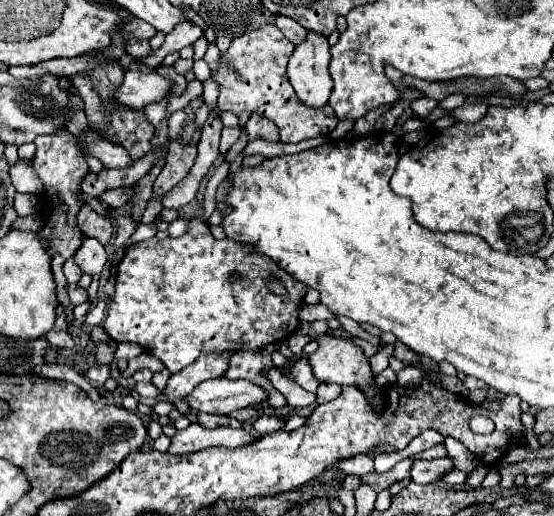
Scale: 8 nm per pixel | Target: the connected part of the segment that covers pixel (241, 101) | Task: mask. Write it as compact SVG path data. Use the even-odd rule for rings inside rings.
M274 24L234 38L228 52L220 56L218 72L212 72L212 78L220 84L218 108L222 112L230 110L234 114L244 110L266 114L268 120L278 124L282 142L300 142L306 138L328 136L338 124L334 110L330 106L320 110L310 110L304 106L296 98L296 92L292 90L292 84L286 76L286 64L294 48L296 46Z

